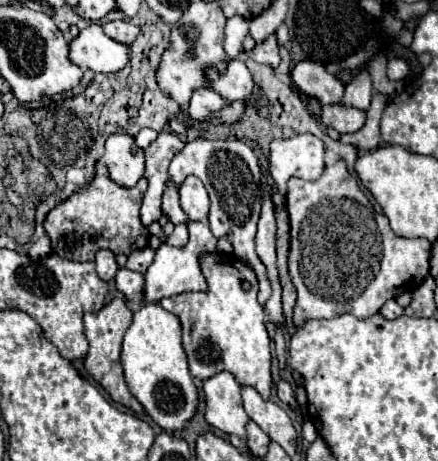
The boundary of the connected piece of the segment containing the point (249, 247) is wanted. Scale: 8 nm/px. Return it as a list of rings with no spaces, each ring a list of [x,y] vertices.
[[[193,139],[187,141],[183,151],[175,155],[175,159],[169,165],[169,177],[175,185],[179,185],[187,175],[195,175],[203,181],[209,199],[211,199],[211,211],[209,211],[209,227],[215,237],[227,237],[233,243],[233,253],[249,265],[257,279],[259,279],[259,303],[265,305],[265,301],[271,297],[271,281],[267,277],[267,269],[263,261],[259,261],[259,255],[255,253],[255,231],[257,231],[257,219],[261,209],[261,167],[255,151],[239,139]]]

